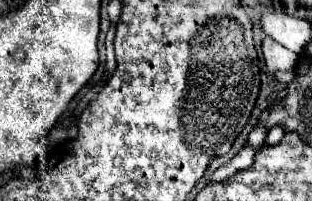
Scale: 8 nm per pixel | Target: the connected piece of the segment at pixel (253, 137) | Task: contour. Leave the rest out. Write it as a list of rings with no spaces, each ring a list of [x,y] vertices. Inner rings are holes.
[[[256,125],[256,127],[252,129],[250,137],[248,137],[248,145],[250,145],[250,147],[254,147],[254,149],[258,149],[258,147],[264,143],[266,135],[268,135],[268,129],[264,129],[262,125]]]

